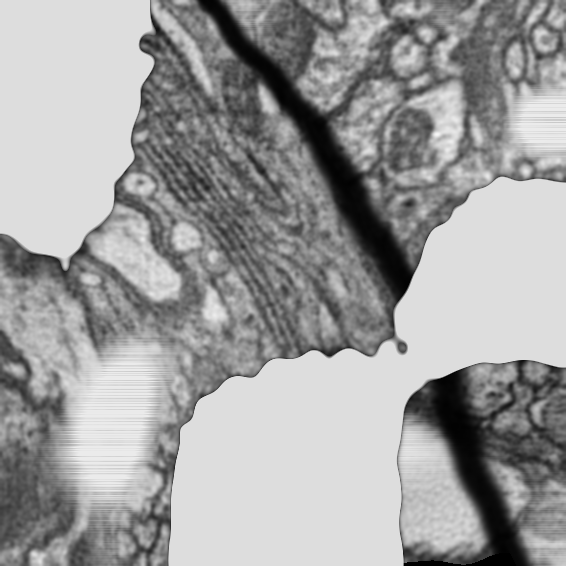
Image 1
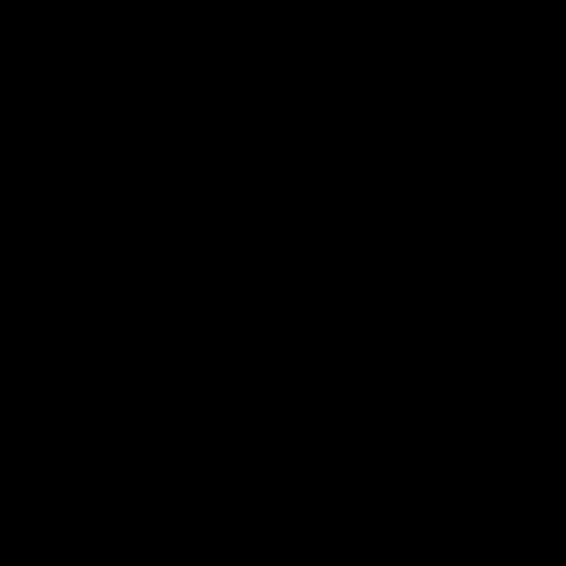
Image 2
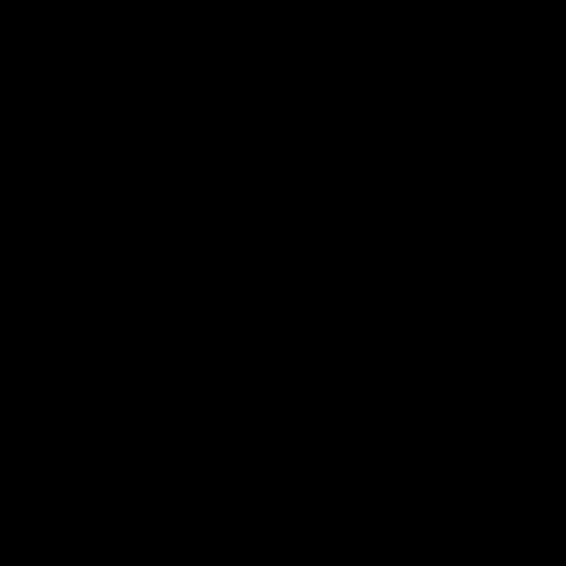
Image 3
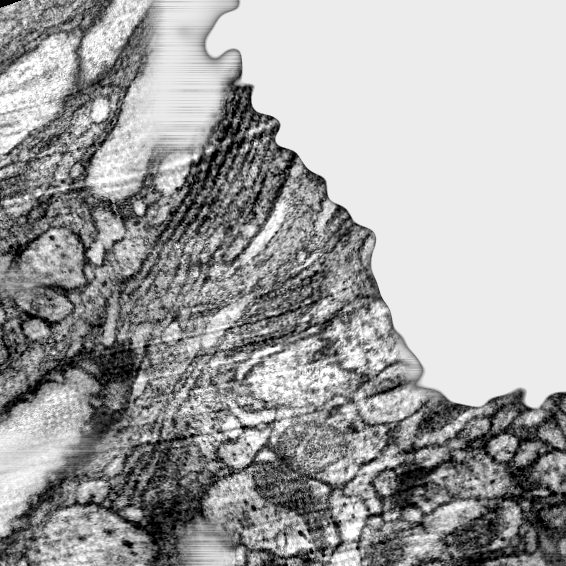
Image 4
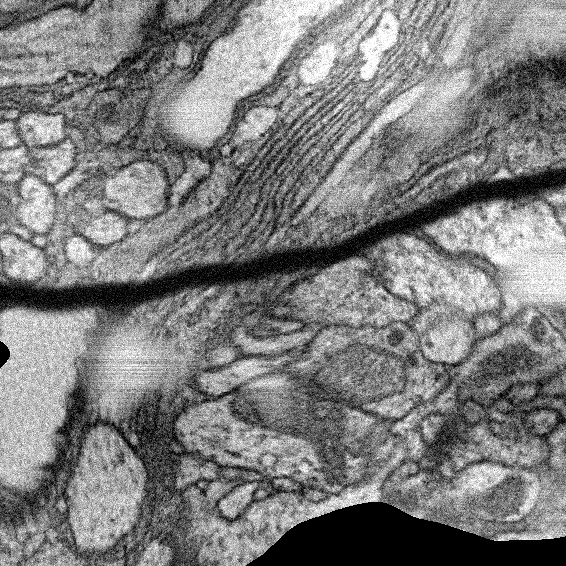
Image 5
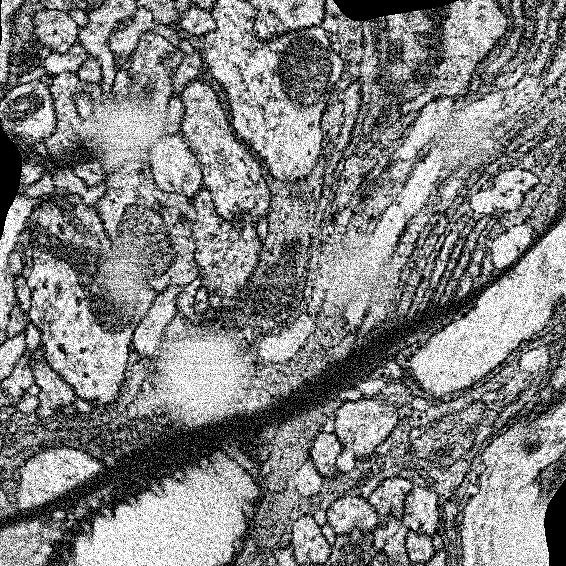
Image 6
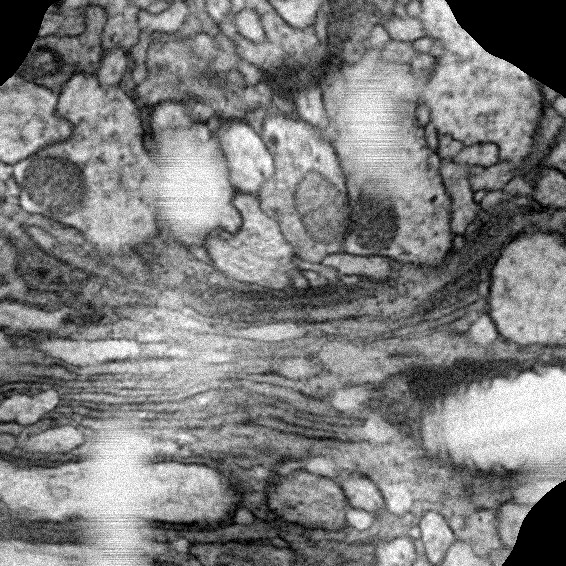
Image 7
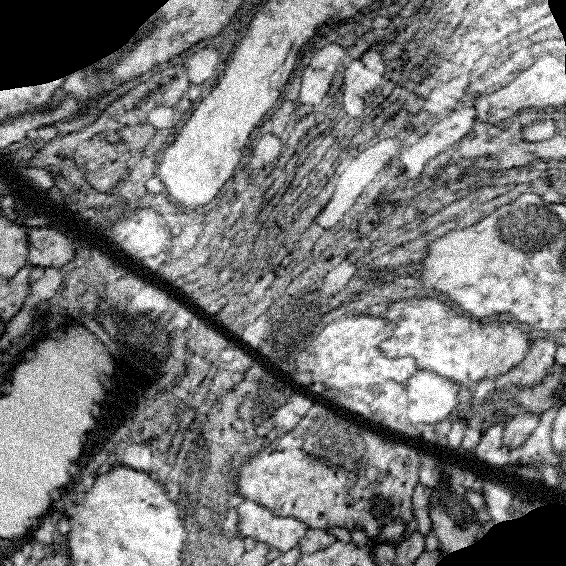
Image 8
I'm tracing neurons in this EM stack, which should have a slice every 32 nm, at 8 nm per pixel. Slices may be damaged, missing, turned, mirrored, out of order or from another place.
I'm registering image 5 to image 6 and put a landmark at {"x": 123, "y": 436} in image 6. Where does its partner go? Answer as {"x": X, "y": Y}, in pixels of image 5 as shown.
{"x": 150, "y": 420}

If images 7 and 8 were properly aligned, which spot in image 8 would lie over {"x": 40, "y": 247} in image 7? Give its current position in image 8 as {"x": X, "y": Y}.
{"x": 485, "y": 186}

